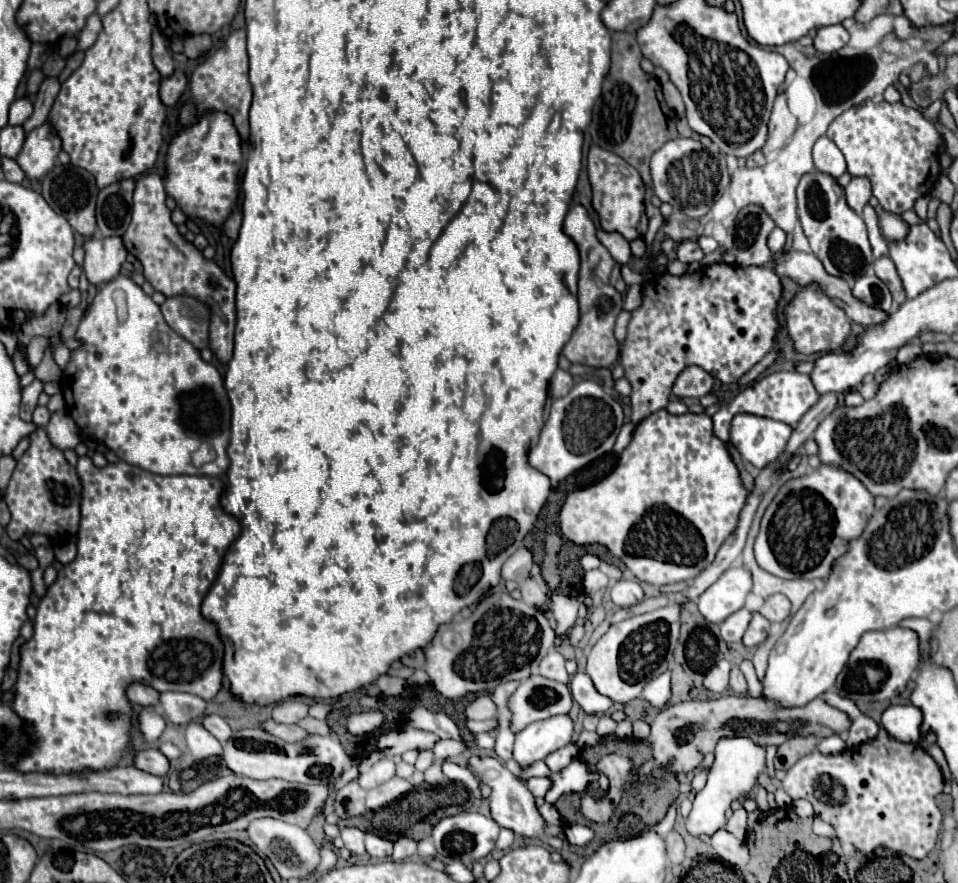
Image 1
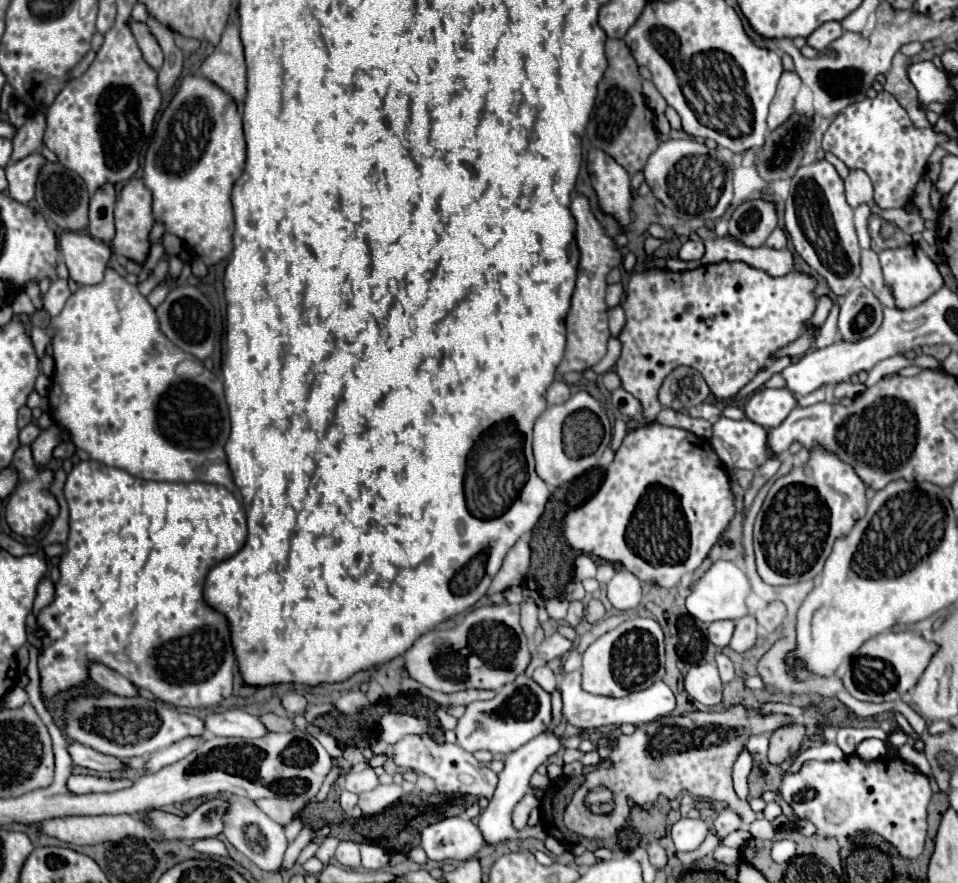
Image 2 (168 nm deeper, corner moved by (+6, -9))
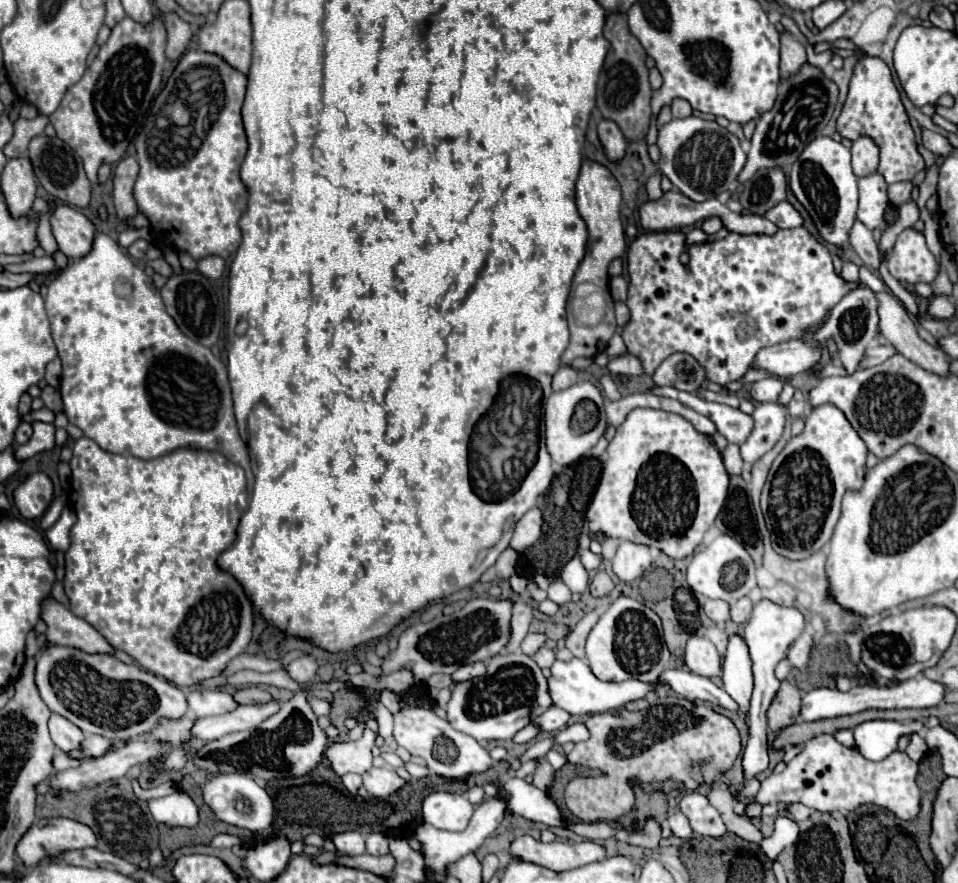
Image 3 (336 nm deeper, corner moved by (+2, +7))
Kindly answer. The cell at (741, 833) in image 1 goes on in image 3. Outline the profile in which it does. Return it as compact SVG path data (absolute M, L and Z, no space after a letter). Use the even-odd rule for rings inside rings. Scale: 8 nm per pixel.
M734 634L730 636L728 650L724 654L724 690L734 698L734 702L740 706L742 714L748 714L750 710L750 694L752 694L752 668L750 668L750 656L746 642Z

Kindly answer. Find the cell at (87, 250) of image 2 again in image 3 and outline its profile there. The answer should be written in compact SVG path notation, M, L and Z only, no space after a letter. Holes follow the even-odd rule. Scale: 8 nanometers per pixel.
M60 204L50 216L50 224L58 248L68 258L84 258L86 254L90 254L96 226L82 212L72 206Z

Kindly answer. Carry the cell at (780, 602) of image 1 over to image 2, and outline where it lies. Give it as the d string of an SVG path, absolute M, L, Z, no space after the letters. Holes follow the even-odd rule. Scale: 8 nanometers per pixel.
M772 602L772 604L768 604L764 610L758 610L758 612L756 612L758 624L760 624L764 630L768 630L768 632L776 630L776 628L782 624L784 616L786 616L786 606L784 606L784 604L778 604L778 602Z

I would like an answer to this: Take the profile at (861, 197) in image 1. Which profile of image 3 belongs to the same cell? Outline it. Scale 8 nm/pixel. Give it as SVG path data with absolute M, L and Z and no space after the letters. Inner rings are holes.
M862 136L852 144L852 170L858 178L874 174L878 168L878 148L876 144Z

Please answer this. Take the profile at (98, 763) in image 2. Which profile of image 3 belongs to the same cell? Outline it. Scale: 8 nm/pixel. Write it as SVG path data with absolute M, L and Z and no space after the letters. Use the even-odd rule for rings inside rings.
M52 714L50 716L50 734L54 744L64 750L64 752L72 752L72 750L82 750L82 742L84 742L84 734L76 724L70 724L70 720L66 720L64 716Z

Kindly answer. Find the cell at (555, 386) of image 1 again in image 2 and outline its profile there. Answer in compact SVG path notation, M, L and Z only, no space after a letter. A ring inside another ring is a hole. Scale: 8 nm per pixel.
M554 380L552 386L550 386L548 392L546 392L548 404L550 404L550 406L552 406L552 404L562 404L562 402L566 402L568 398L570 398L570 388L568 388L568 384L562 382L562 380Z

